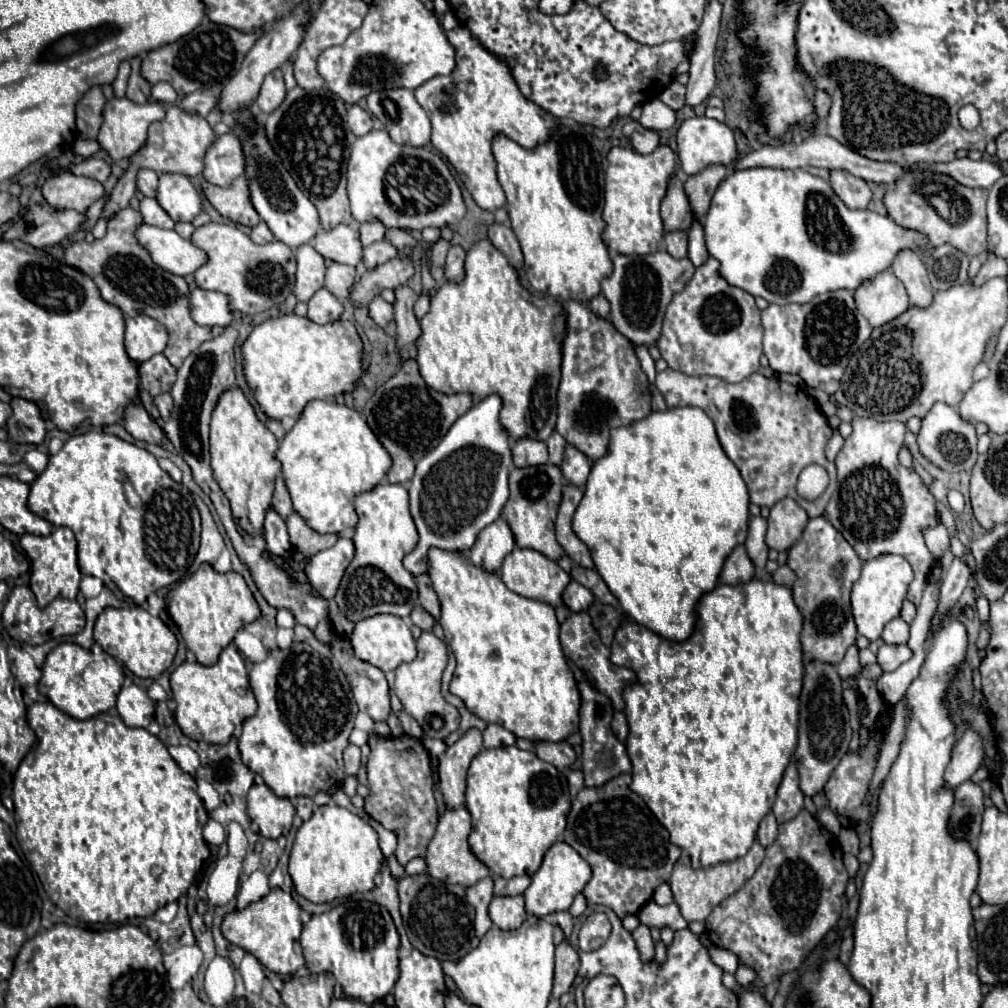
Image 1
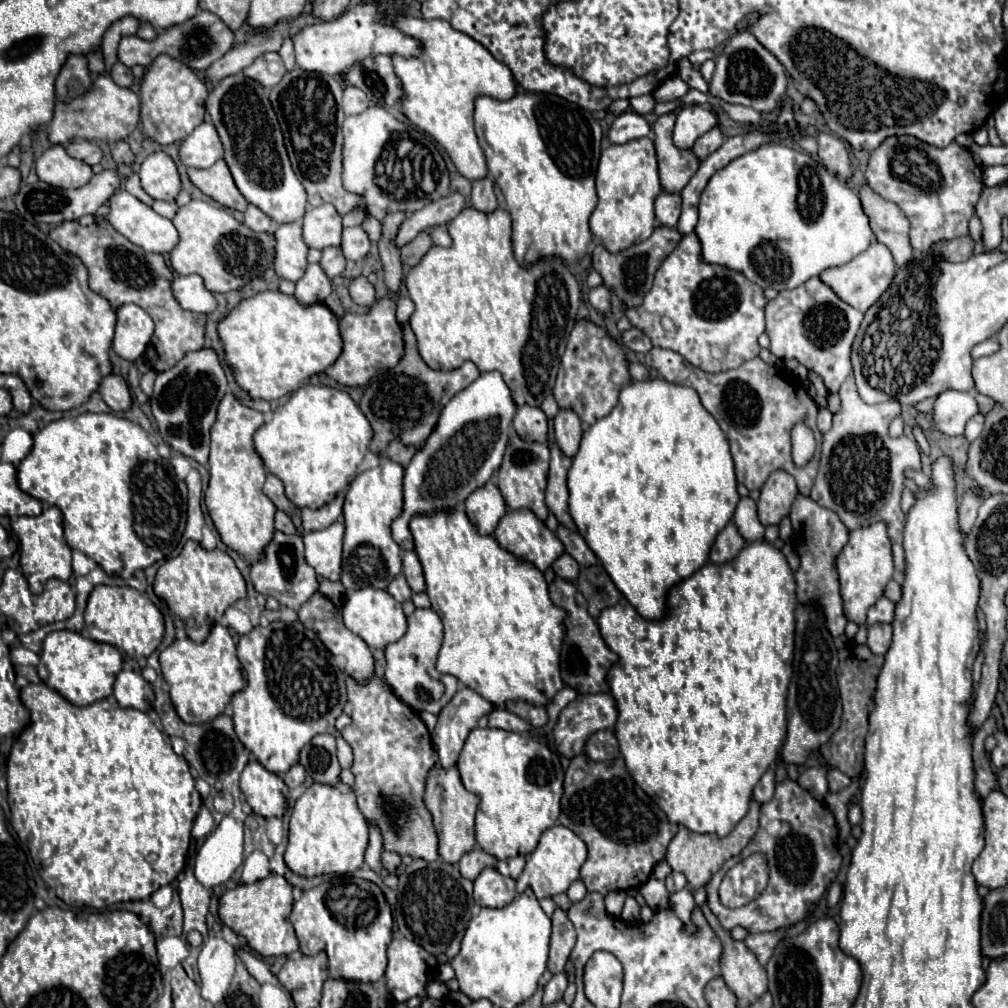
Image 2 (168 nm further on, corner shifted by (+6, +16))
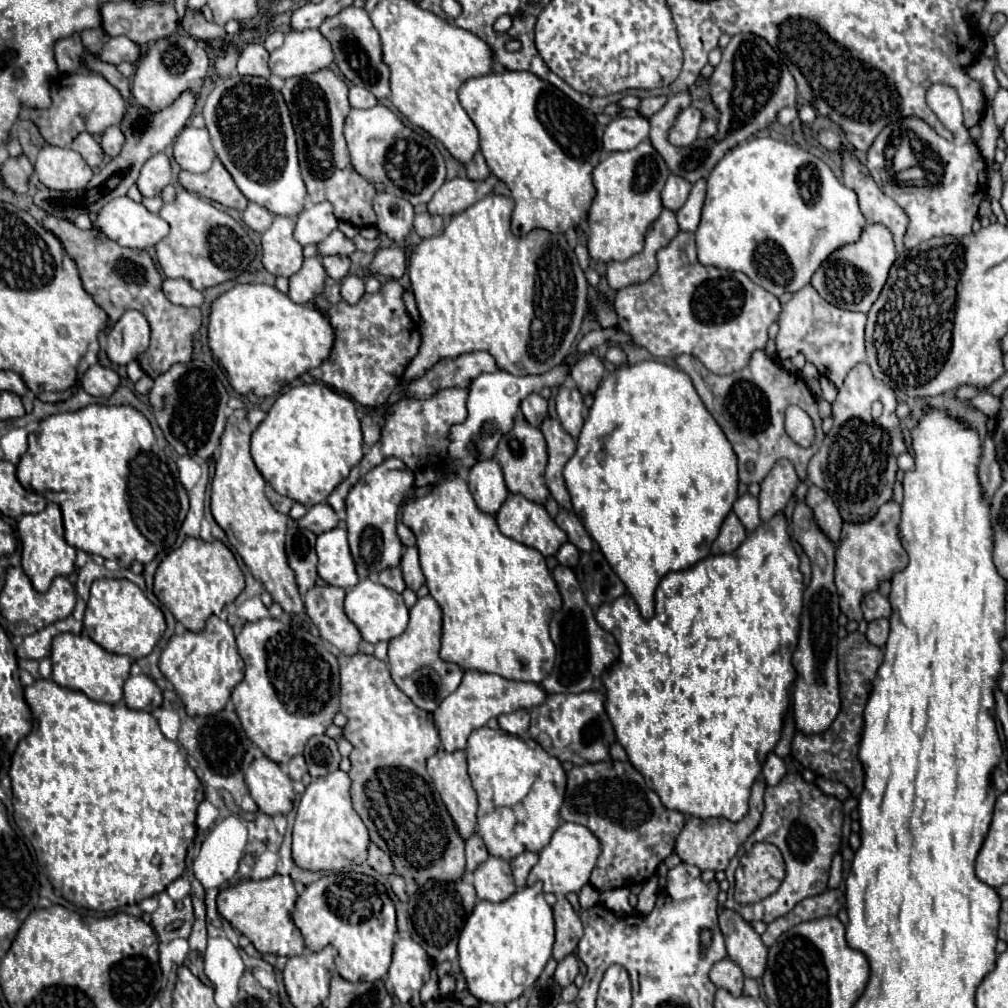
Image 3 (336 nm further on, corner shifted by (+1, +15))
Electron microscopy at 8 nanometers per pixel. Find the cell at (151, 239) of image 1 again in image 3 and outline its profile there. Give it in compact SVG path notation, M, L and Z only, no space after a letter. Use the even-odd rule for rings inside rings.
M117 197L109 201L99 213L93 223L93 227L101 233L105 233L111 241L123 245L123 247L135 247L135 249L151 249L157 241L161 241L169 233L169 225L155 213L149 213L141 203L131 201L129 197Z

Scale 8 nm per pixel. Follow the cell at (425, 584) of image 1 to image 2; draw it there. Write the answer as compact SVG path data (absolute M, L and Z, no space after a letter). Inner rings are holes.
M406 552L404 554L404 568L402 568L412 592L424 592L426 590L426 582L424 582L424 572L420 566L420 560L416 556L416 552Z

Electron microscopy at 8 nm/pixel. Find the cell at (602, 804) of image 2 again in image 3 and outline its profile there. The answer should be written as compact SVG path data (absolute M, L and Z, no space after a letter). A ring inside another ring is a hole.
M599 761L573 767L567 773L567 795L561 817L585 825L601 841L601 855L591 873L597 891L645 883L655 875L657 865L673 853L675 839L685 825L685 815L661 805L643 775L629 761Z

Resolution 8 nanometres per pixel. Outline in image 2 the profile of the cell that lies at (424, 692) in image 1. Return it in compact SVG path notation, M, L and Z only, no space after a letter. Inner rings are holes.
M414 610L414 614L408 618L408 632L398 642L386 646L386 680L394 694L418 712L426 710L440 714L444 704L448 704L448 700L452 700L452 696L458 692L458 680L454 676L432 672L436 670L436 656L442 640L444 634L438 614L434 610Z

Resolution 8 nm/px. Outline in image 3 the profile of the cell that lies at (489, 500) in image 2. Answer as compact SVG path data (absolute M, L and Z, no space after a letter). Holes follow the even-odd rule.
M495 459L477 461L477 465L469 469L467 483L471 495L475 497L477 507L491 515L497 513L497 509L509 495L509 489L503 481L503 471Z

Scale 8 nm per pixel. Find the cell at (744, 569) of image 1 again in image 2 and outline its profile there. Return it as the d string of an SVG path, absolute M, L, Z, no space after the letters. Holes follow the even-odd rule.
M730 522L716 538L712 550L710 550L710 562L714 564L726 564L728 560L734 560L740 552L740 548L744 548L744 538L738 534L734 522Z

